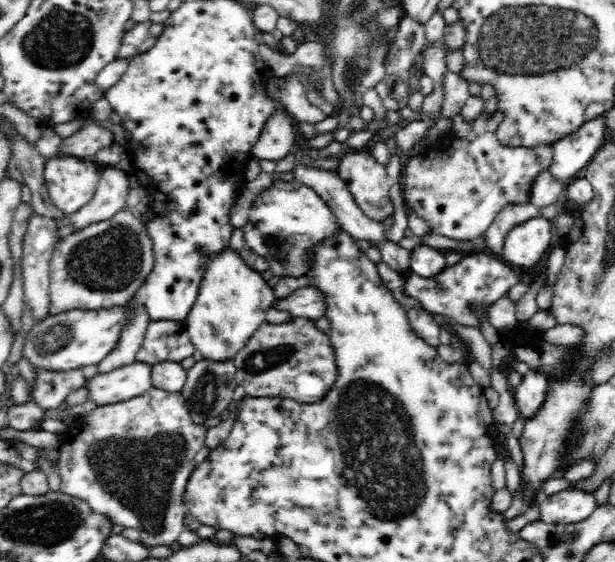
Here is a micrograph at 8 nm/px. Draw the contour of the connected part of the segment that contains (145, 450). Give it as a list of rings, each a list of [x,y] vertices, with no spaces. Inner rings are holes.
[[[152,387],[130,400],[97,406],[68,425],[59,436],[59,491],[80,498],[94,513],[104,513],[112,524],[136,528],[142,545],[170,544],[184,532],[184,518],[189,512],[185,503],[186,483],[195,467],[196,452],[206,441],[207,429],[193,421],[181,392]]]

